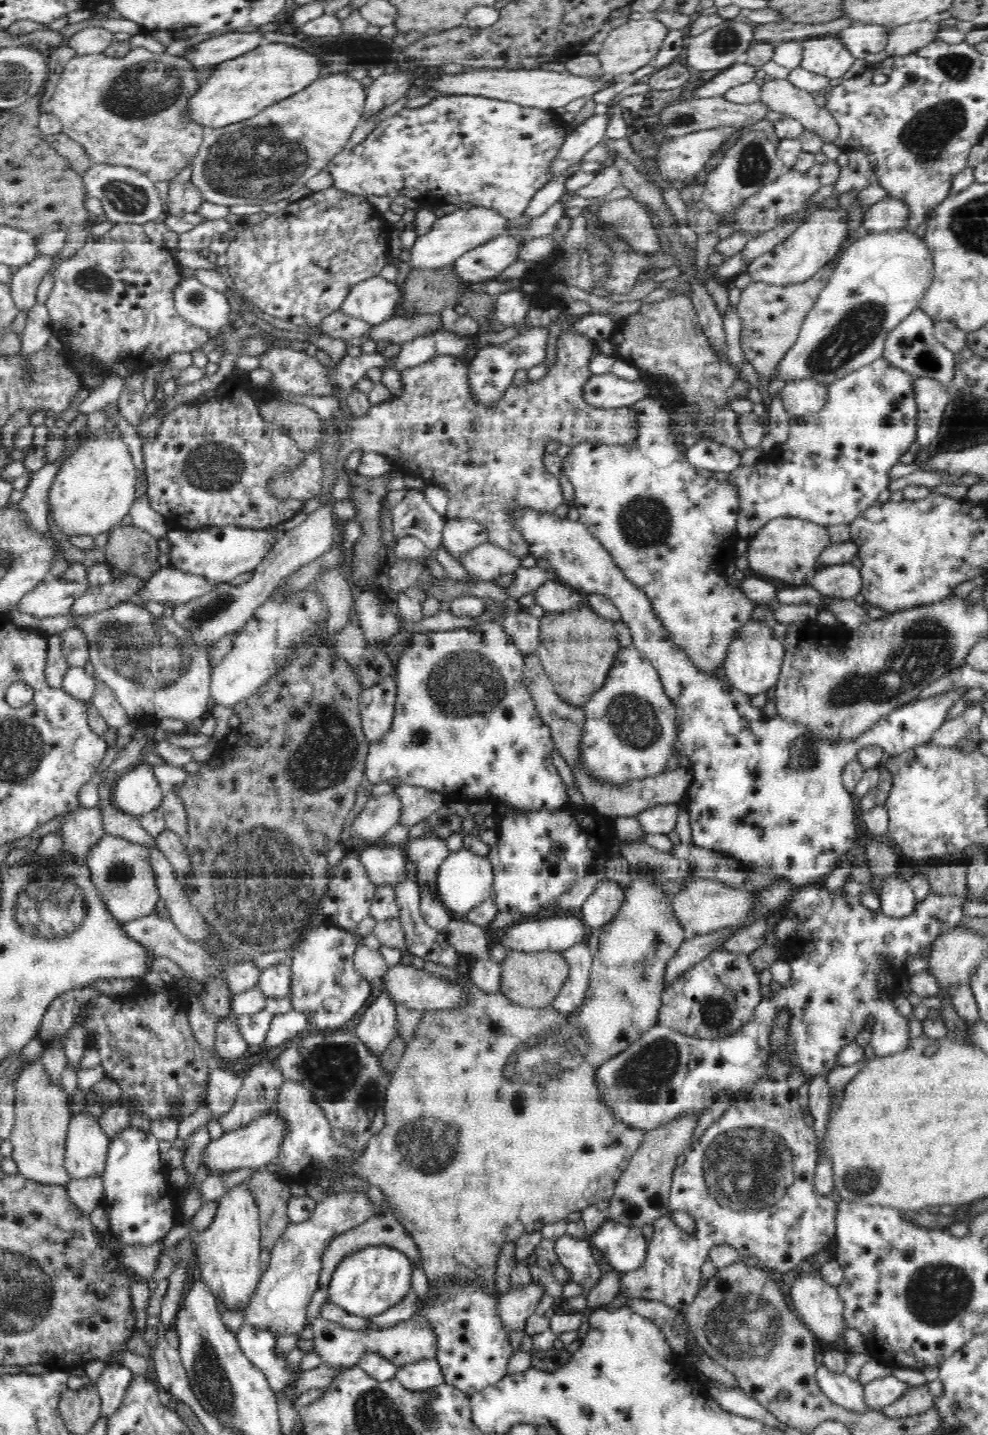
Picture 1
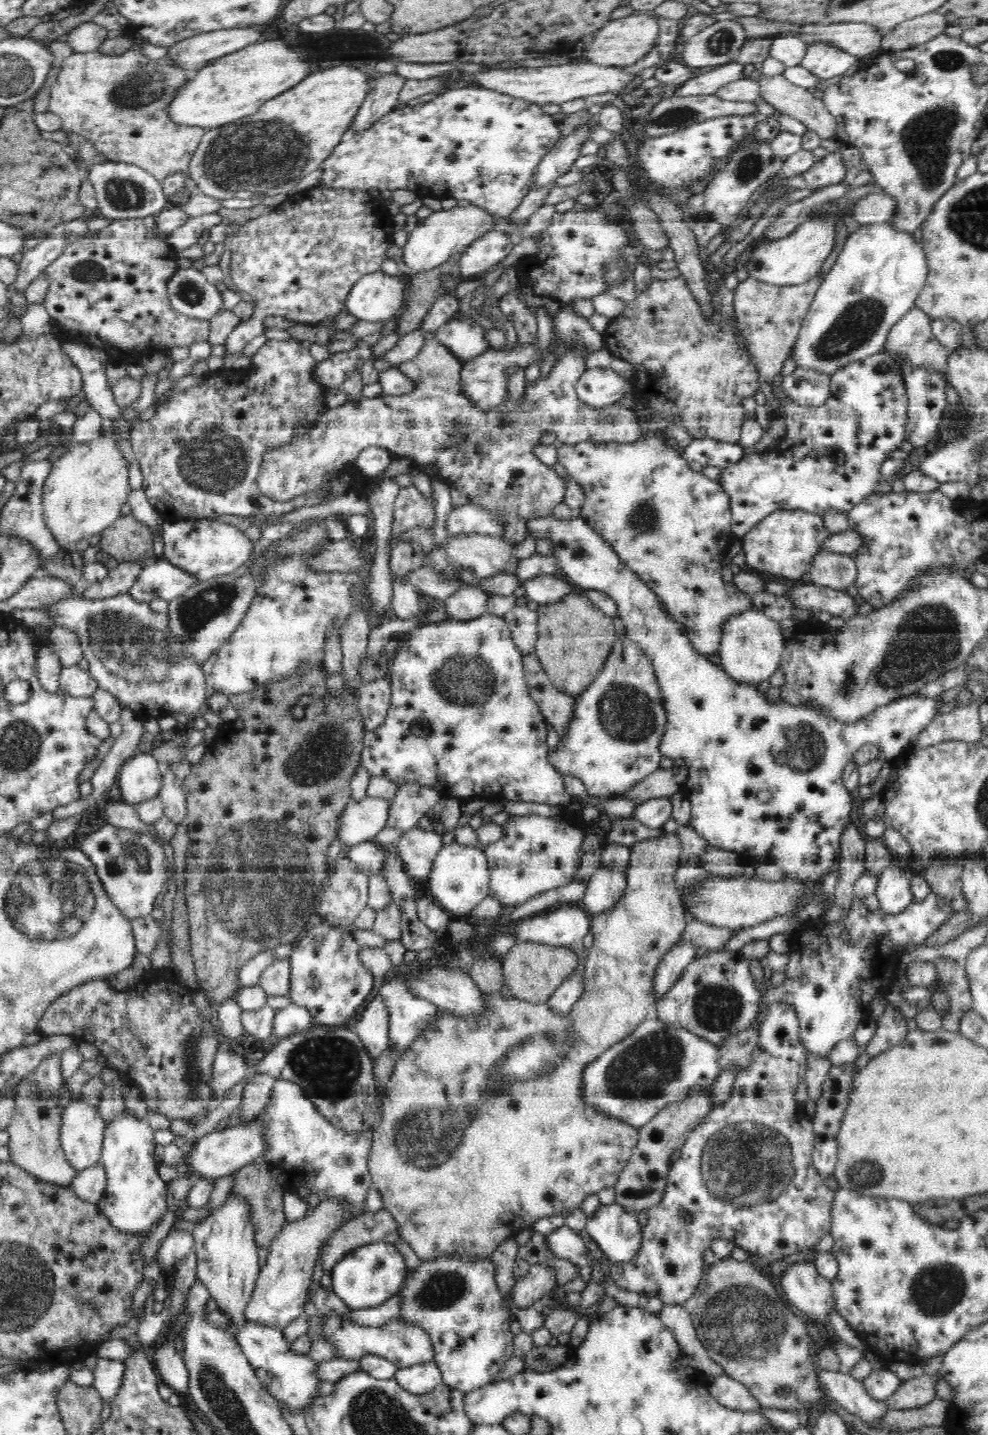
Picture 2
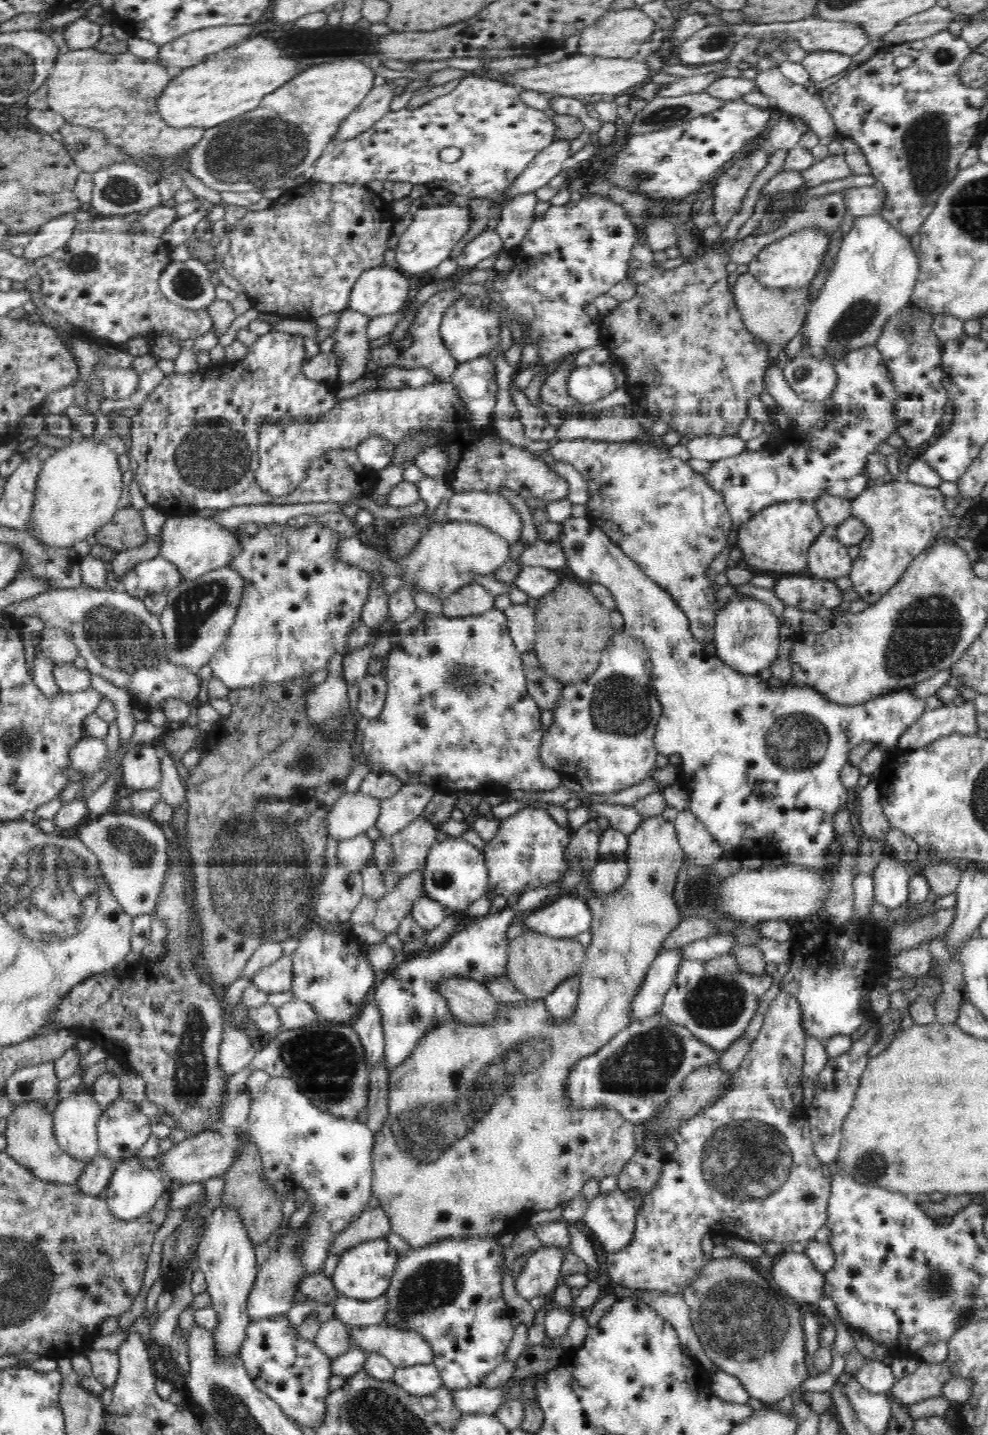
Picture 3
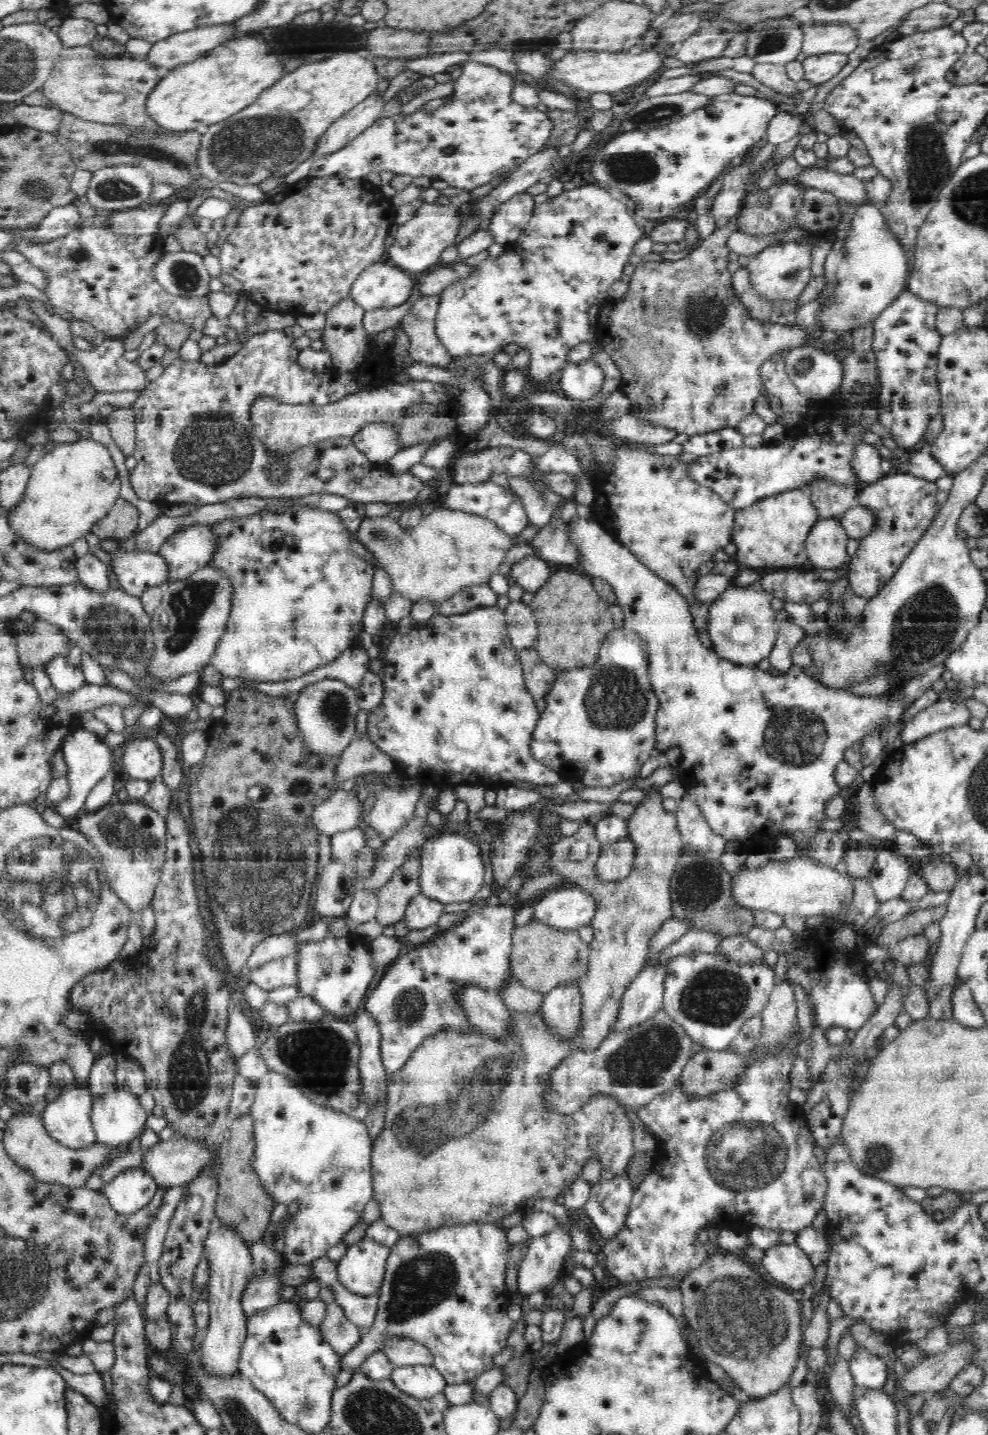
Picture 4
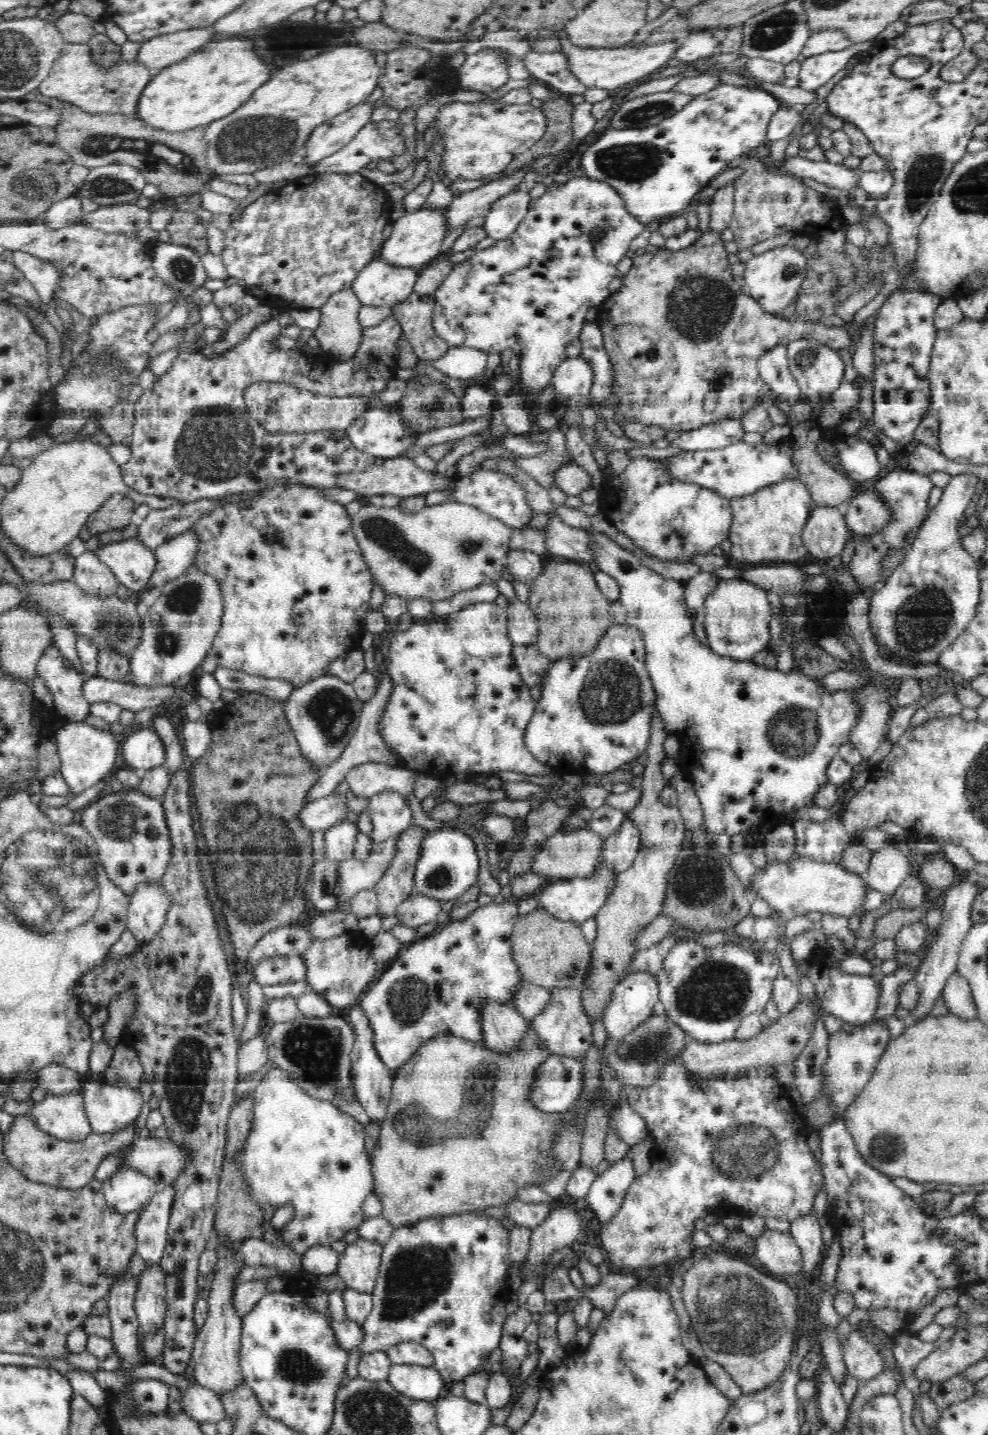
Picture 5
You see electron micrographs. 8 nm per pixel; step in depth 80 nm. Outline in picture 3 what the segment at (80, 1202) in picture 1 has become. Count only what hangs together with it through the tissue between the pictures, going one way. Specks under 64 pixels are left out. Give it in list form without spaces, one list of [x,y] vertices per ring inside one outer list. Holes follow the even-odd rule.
[[[99,1154],[86,1166],[86,1169],[82,1172],[82,1176],[78,1178],[76,1185],[83,1193],[98,1197],[98,1194],[104,1188],[107,1188],[107,1184],[113,1174],[113,1167],[114,1161],[112,1159]]]

